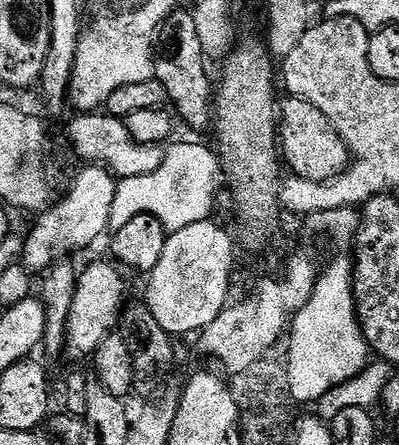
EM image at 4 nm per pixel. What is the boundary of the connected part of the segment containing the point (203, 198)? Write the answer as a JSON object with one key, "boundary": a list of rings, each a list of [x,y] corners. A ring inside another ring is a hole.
{"boundary":[[[178,143],[165,152],[162,167],[156,169],[156,173],[121,180],[116,189],[116,201],[112,201],[111,228],[124,229],[132,217],[141,215],[156,217],[167,232],[207,222],[213,216],[210,214],[214,211],[218,190],[224,187],[224,168],[219,156],[211,148],[210,151],[202,143]]]}

